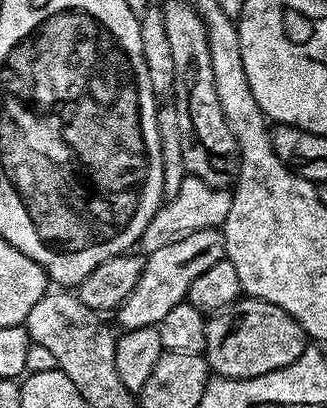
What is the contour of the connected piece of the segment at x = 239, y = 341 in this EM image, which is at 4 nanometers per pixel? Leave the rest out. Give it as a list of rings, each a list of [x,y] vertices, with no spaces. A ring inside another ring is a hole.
[[[238,298],[233,304],[228,304],[218,312],[212,313],[205,321],[204,357],[209,361],[209,367],[217,376],[225,376],[228,380],[250,380],[263,374],[271,374],[271,370],[279,370],[283,366],[291,366],[307,347],[307,337],[303,326],[287,310],[275,306],[266,300]]]

